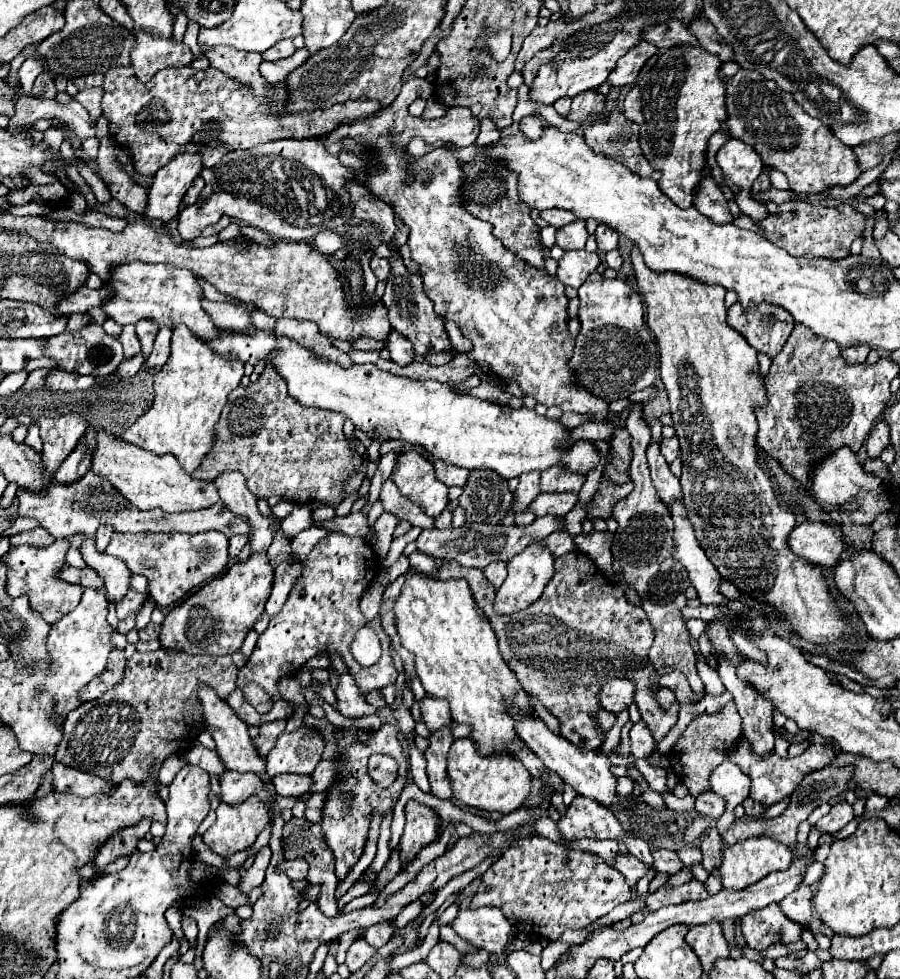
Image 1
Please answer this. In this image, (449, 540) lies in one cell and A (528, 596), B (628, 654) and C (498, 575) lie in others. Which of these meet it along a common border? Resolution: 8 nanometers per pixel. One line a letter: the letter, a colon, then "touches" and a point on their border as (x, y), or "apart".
A: touches (522, 551)
B: touches (463, 565)
C: touches (492, 562)

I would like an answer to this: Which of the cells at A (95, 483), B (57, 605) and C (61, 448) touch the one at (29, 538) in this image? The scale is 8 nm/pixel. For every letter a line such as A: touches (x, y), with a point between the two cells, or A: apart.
A: touches (47, 531)
B: touches (34, 546)
C: apart

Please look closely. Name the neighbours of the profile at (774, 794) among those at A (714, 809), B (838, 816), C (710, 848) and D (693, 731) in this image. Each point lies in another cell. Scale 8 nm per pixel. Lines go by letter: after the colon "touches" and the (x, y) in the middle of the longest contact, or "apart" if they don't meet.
A: apart
B: apart
C: apart
D: touches (733, 747)

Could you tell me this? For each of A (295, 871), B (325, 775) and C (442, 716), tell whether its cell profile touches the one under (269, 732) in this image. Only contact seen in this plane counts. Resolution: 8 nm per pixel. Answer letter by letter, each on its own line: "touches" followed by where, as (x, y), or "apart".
A: apart
B: apart
C: apart

